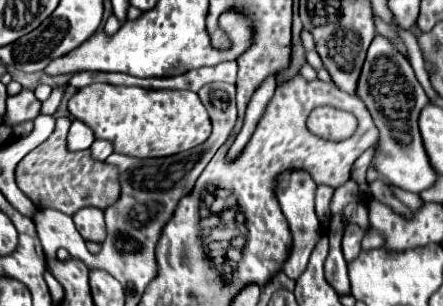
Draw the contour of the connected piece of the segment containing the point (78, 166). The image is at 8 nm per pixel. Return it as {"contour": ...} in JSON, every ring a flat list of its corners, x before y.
{"contour":[[59,117,53,135,17,165,17,185,37,209,57,209,65,215,75,215,83,207,97,207,105,211,117,203,121,195,119,169,103,161,95,161,91,151,71,153,65,147,65,131,69,125,71,121,67,117]]}

